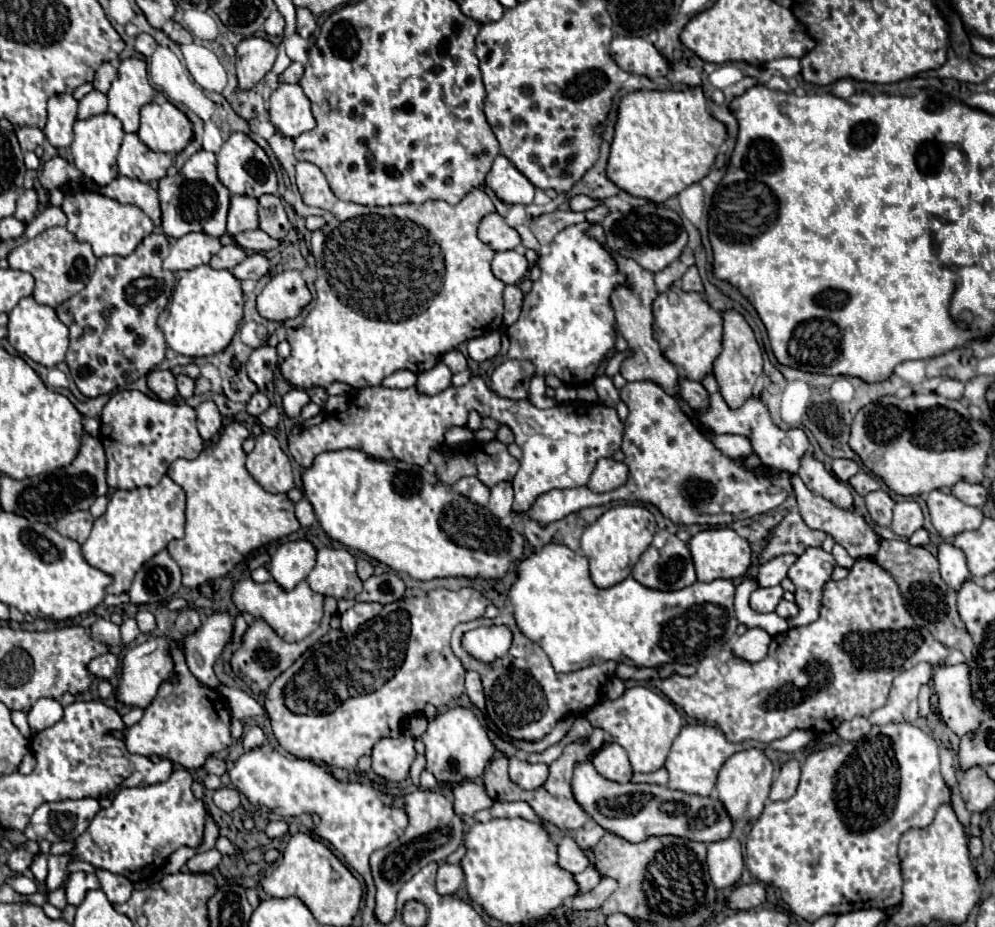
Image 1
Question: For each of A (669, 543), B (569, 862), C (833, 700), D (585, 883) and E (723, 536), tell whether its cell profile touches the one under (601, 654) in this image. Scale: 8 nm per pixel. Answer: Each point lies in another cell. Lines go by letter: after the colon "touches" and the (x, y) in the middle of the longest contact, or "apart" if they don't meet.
A: touches (660, 589)
B: apart
C: touches (711, 656)
D: apart
E: touches (714, 579)

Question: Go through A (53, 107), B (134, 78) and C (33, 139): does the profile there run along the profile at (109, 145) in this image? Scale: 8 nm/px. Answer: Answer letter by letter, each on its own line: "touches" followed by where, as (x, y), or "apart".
A: touches (73, 133)
B: touches (118, 119)
C: apart

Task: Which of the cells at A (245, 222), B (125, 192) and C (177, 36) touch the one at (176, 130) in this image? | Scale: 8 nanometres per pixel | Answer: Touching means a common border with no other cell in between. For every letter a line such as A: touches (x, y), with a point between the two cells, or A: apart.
A: apart
B: apart
C: apart

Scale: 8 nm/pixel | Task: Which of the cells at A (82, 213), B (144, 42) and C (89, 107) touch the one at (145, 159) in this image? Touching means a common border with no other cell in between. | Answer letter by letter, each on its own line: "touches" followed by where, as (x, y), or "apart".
A: apart
B: apart
C: apart

